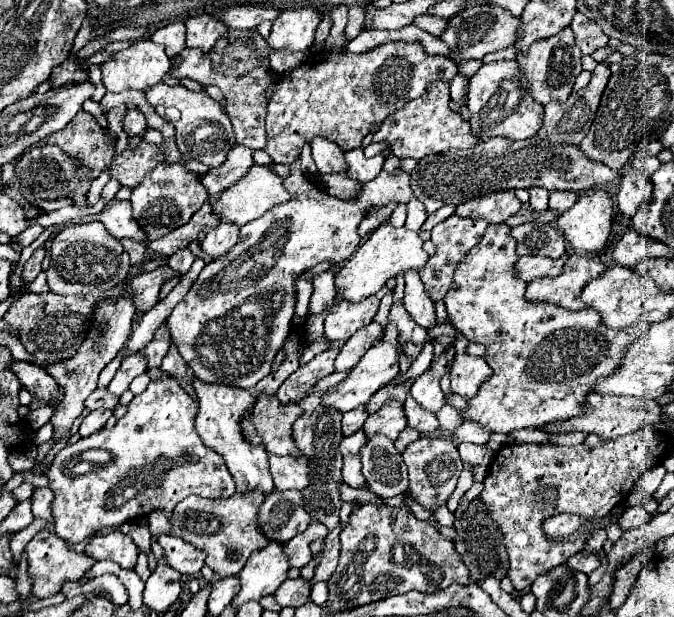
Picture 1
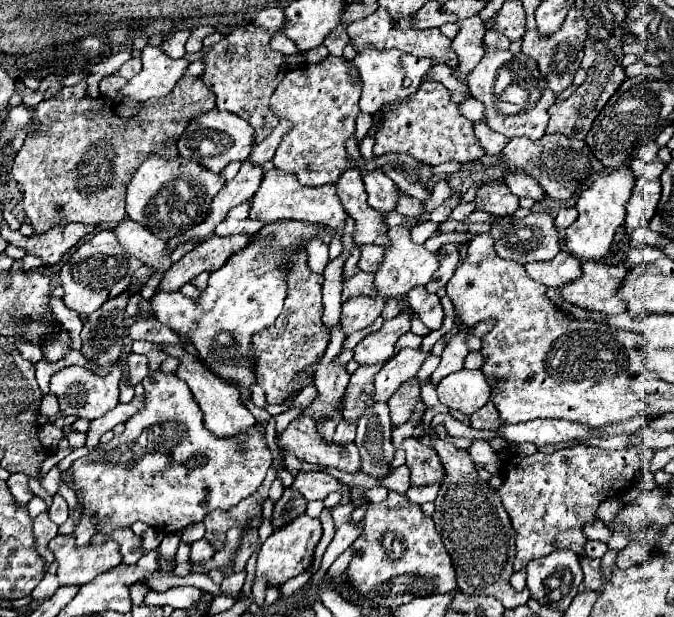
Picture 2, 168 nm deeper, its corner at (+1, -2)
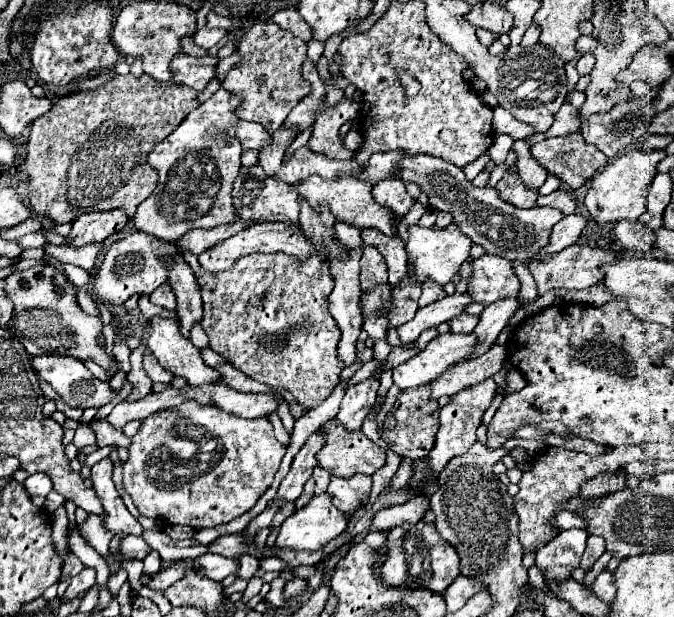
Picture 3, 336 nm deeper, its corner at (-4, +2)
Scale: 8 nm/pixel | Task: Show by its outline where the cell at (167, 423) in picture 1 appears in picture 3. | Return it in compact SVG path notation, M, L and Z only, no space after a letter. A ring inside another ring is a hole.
M186 400L176 408L160 410L142 420L140 430L128 446L122 486L132 496L142 516L162 518L168 524L190 526L196 530L212 528L242 516L258 502L264 490L272 484L284 454L286 448L274 438L268 418L246 420L224 410L220 412L220 408Z

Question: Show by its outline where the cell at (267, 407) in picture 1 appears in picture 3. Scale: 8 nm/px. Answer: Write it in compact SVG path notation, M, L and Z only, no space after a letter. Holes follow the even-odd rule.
M336 418L322 424L320 434L324 436L324 446L322 446L320 452L316 452L316 460L332 476L344 476L346 478L346 476L352 476L352 474L358 474L358 472L372 476L386 462L386 454L376 442L372 442L362 430L358 430L358 432L344 430L342 424Z

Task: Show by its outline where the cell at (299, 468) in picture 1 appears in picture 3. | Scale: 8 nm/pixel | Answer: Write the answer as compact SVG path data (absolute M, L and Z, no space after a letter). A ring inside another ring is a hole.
M356 474L350 478L338 478L332 476L328 484L328 494L332 498L332 504L338 510L358 510L360 504L368 498L372 490L372 478L364 474Z

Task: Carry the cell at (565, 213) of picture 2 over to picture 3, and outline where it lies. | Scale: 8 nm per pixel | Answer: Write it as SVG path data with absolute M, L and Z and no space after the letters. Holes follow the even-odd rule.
M582 214L564 216L564 218L556 224L556 228L552 228L552 238L550 238L548 248L544 248L544 252L540 252L540 256L536 256L536 258L532 258L532 260L542 260L544 256L548 256L548 254L552 254L552 252L560 252L560 250L564 250L566 246L574 244L586 224L588 224L588 220L586 220Z

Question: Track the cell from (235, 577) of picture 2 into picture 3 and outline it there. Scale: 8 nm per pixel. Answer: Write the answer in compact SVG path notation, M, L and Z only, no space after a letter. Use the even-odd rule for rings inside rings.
M244 554L240 558L240 568L238 568L238 578L242 580L250 580L258 570L258 558L256 556L250 556L250 554Z

